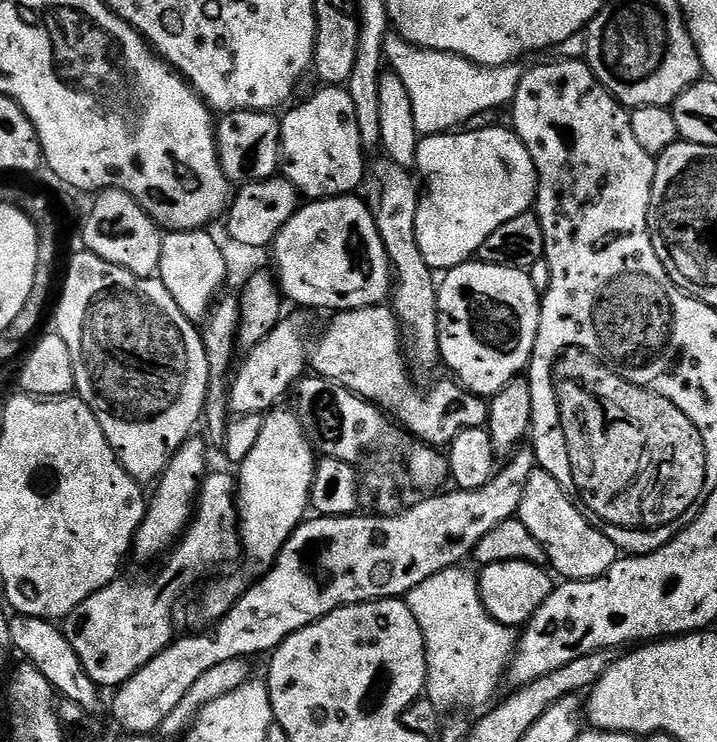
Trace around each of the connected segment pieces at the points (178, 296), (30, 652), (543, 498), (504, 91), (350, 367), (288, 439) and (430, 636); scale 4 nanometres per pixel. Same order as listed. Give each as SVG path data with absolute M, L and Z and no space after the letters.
M195 228L181 232L169 231L162 244L158 278L170 290L170 298L178 302L178 310L193 322L204 322L213 304L225 287L227 270L222 252L214 242L211 231Z
M19 614L11 617L8 626L8 638L13 649L21 652L23 659L33 664L51 682L52 687L63 699L76 702L84 709L92 710L99 702L101 693L97 684L88 677L78 654L74 654L74 646L64 637L64 629L59 623L43 620L37 616L22 616Z
M539 470L530 474L530 482L526 482L526 494L522 494L518 518L544 547L551 571L557 577L564 576L560 578L565 581L593 580L606 574L606 570L617 562L618 549L614 542L579 512L578 506L562 490L562 486L550 478L550 474Z
M399 34L385 36L384 59L387 67L402 78L402 86L410 94L410 106L414 106L414 126L422 134L448 134L478 114L511 105L525 73L519 63L483 68L449 52L417 48Z
M391 307L359 308L333 315L331 319L328 329L310 348L310 368L317 377L332 380L379 405L385 413L396 415L417 436L416 440L425 445L447 446L462 430L487 425L489 401L466 391L455 379L447 378L428 393L416 389L402 343L400 321Z
M277 406L264 416L258 442L238 464L238 531L243 555L252 564L270 566L282 546L310 512L310 486L318 463L295 411Z
M457 566L447 568L430 578L426 582L418 582L414 590L410 590L406 603L410 606L410 614L418 622L418 630L422 630L426 662L428 663L428 683L426 685L426 700L436 708L441 708L444 714L453 710L468 710L476 708L479 704L487 705L496 692L500 680L505 679L508 665L516 655L518 636L513 629L502 622L495 620L486 610L480 597L480 581L475 575L467 572L467 567Z

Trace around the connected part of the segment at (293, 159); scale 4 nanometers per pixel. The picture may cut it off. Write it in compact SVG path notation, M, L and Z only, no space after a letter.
M324 86L319 89L321 92L316 92L309 98L305 104L300 104L292 113L287 117L283 117L280 126L280 166L279 171L282 173L283 179L288 180L296 187L297 193L303 194L308 198L327 198L329 196L346 196L355 193L357 189L364 183L366 175L366 149L363 144L360 143L360 131L358 130L358 122L356 121L356 115L354 114L354 102L350 98L347 87L344 86Z

